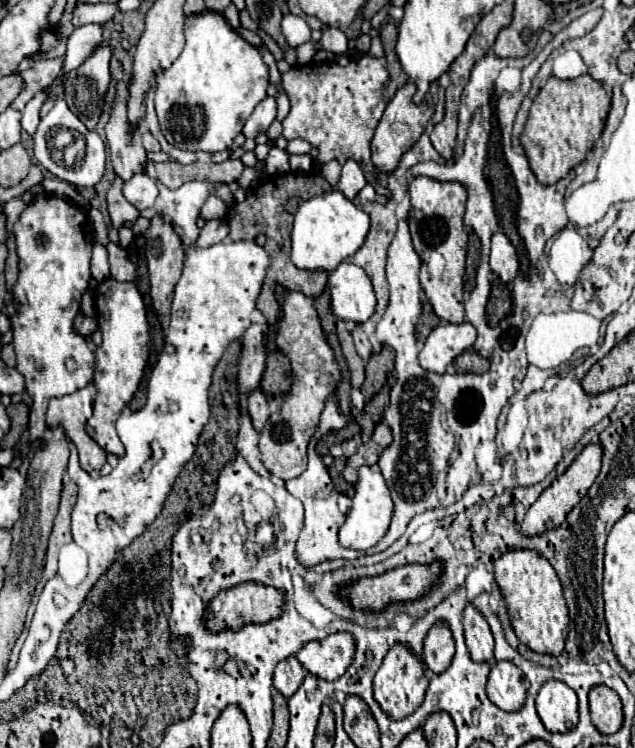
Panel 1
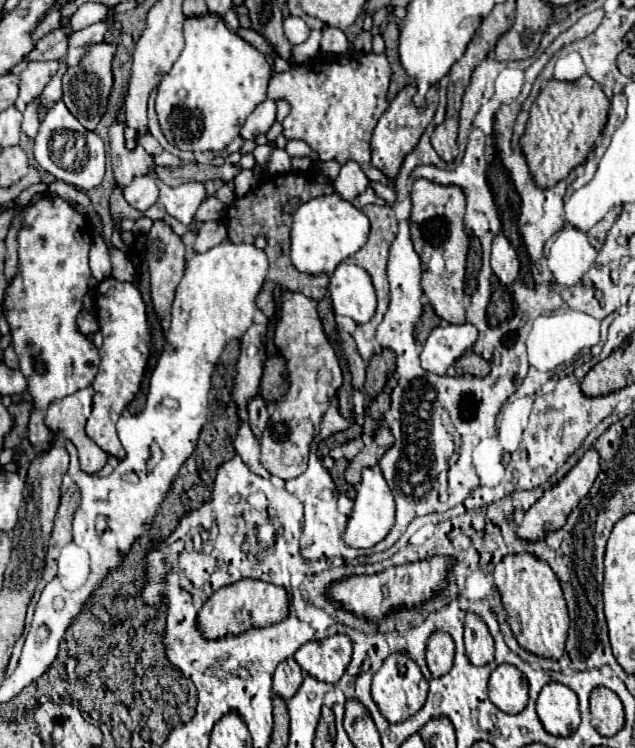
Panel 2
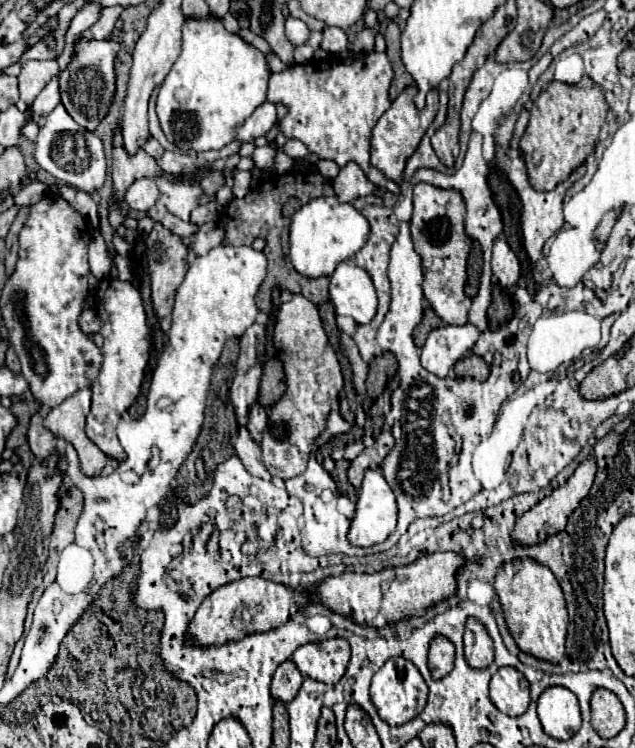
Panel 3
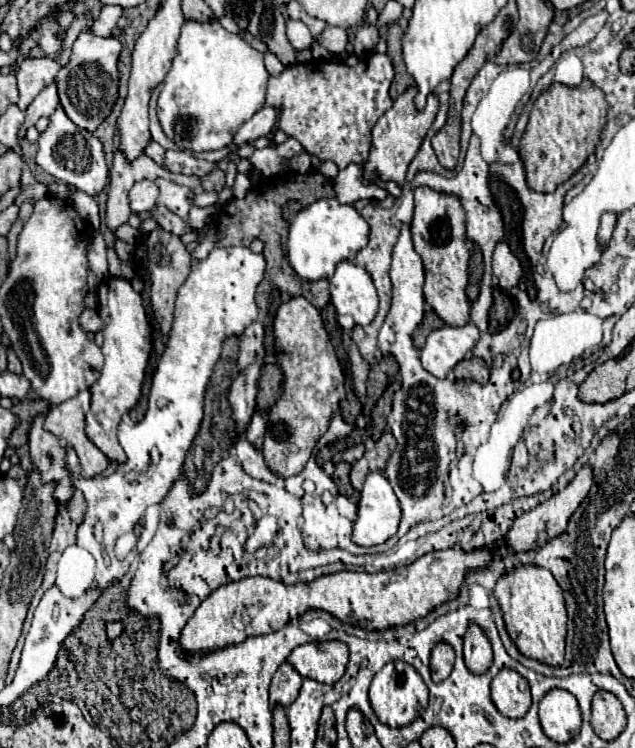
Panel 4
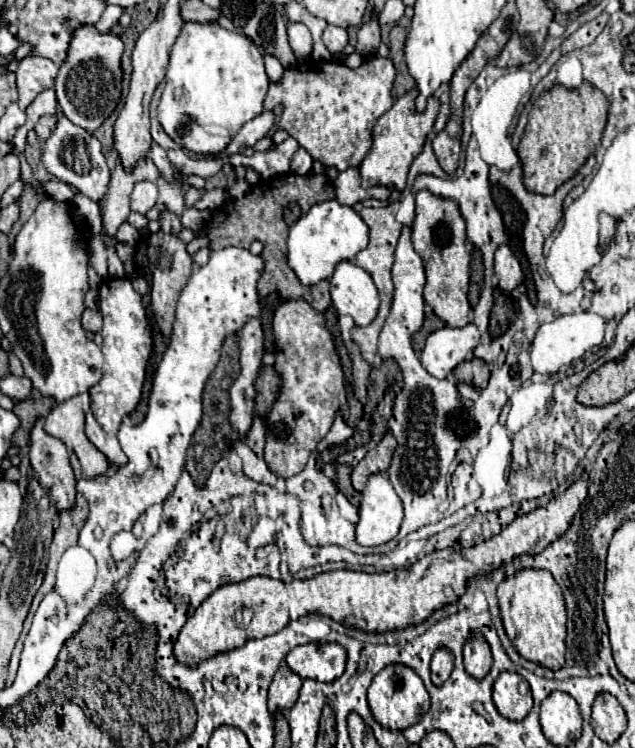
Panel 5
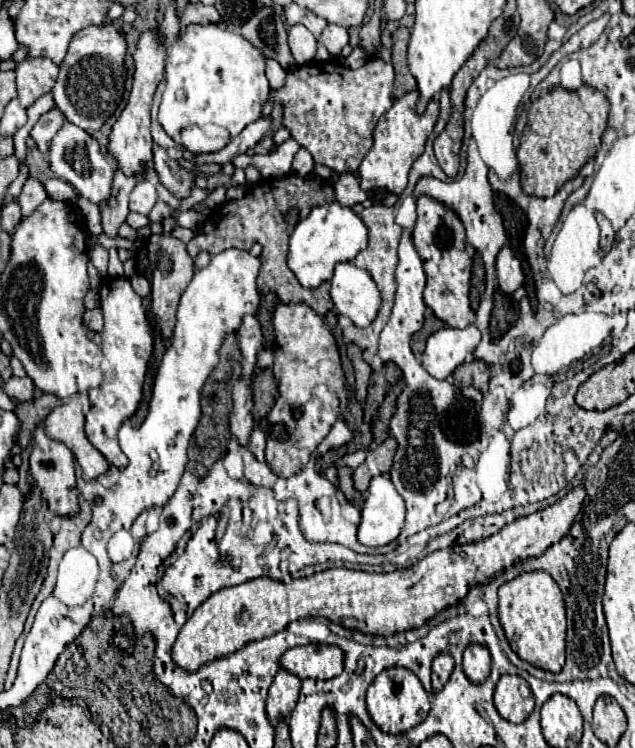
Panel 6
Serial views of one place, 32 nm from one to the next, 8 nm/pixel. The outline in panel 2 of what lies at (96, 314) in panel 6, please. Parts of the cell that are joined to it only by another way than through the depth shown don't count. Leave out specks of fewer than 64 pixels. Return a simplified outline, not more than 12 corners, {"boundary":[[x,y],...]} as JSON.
{"boundary":[[82,310],[78,330],[88,334],[98,332],[100,324],[92,312]]}

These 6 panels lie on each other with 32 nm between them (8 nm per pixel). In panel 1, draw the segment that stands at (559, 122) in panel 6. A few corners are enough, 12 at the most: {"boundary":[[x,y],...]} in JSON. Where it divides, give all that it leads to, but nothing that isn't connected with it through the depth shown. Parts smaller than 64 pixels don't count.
{"boundary":[[592,76],[550,78],[520,136],[540,184],[600,138],[610,96]]}

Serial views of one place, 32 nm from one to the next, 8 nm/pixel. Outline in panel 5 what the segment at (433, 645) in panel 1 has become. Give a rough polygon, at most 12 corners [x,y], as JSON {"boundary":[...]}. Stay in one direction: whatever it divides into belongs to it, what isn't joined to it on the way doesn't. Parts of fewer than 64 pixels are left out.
{"boundary":[[436,650],[432,682],[442,686],[454,668],[450,650]]}

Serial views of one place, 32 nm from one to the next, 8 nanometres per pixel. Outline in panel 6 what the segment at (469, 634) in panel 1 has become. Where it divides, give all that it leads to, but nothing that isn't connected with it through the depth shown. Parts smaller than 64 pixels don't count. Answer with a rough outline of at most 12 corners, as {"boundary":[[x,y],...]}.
{"boundary":[[468,646],[462,662],[470,682],[490,676],[490,654],[484,646]]}

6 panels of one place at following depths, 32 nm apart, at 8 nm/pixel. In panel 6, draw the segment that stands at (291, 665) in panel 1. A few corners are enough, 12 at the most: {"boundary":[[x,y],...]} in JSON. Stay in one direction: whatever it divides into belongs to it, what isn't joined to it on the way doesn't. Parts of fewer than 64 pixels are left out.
{"boundary":[[278,670],[266,700],[272,726],[290,716],[300,678]]}

